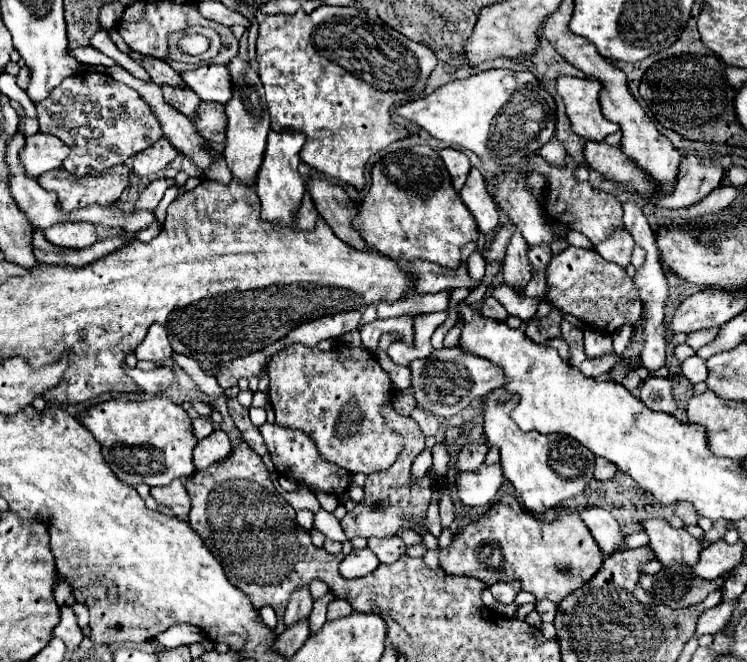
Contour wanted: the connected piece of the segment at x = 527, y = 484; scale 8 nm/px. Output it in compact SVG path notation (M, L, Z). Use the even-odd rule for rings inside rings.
M506 388L492 390L482 400L484 434L488 446L496 446L500 450L500 466L504 478L512 482L522 504L532 512L544 512L580 494L588 486L588 478L594 476L594 454L566 434L522 432L510 418L516 402L518 396L508 394Z

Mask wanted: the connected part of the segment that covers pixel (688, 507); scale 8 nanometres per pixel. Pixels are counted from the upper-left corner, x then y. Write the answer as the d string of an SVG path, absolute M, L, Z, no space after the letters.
M678 502L678 504L676 504L676 516L682 518L682 520L686 522L686 526L698 524L698 514L696 514L696 510L692 508L692 504L688 504L688 502Z

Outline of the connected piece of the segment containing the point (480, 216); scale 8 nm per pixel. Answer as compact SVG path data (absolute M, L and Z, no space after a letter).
M476 168L470 170L470 176L460 190L460 198L474 216L480 234L488 234L498 224L498 208L486 190L486 180Z

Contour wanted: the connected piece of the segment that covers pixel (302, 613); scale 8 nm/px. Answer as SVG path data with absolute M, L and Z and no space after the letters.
M308 586L298 588L298 590L292 594L292 600L288 602L288 608L286 608L286 614L284 614L284 624L286 624L286 628L292 626L292 624L296 624L296 622L306 620L306 618L310 616L310 612L312 612L312 604L314 604L314 600L312 600L312 596L310 596Z

